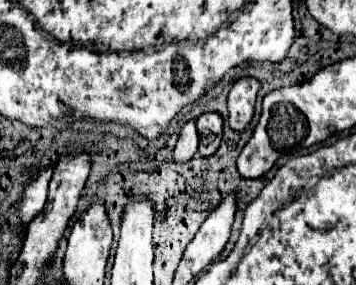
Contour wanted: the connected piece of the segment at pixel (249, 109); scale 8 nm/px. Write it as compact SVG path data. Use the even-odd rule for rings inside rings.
M240 78L232 84L228 94L228 122L232 130L244 130L254 116L254 104L260 82L256 78Z

